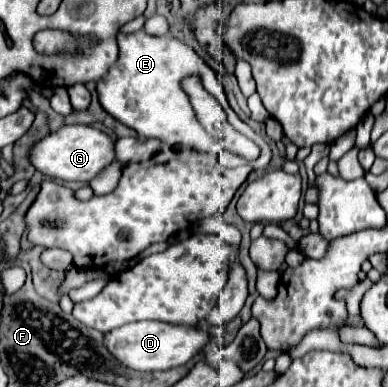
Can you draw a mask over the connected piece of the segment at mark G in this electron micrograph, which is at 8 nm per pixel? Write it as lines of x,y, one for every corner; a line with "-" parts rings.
64,125
46,139
38,141
32,149
32,165
48,177
62,181
90,183
108,165
116,161
116,139
90,125

